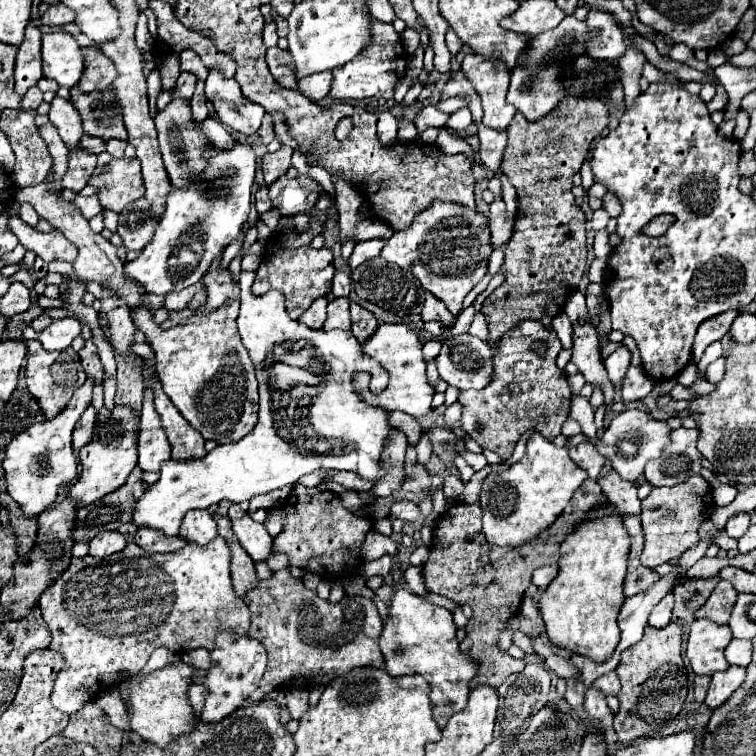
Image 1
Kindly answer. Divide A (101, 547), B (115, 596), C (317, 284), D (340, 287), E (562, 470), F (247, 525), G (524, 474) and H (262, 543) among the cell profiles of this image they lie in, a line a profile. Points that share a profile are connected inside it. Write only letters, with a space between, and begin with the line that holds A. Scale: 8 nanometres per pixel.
A
B
C
D
E G
F H

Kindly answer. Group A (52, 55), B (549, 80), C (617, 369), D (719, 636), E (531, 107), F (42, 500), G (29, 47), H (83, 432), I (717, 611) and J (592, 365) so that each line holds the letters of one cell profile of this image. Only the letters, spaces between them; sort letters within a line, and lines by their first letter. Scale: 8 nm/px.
A
B E
C
D
F
G
H
I
J

